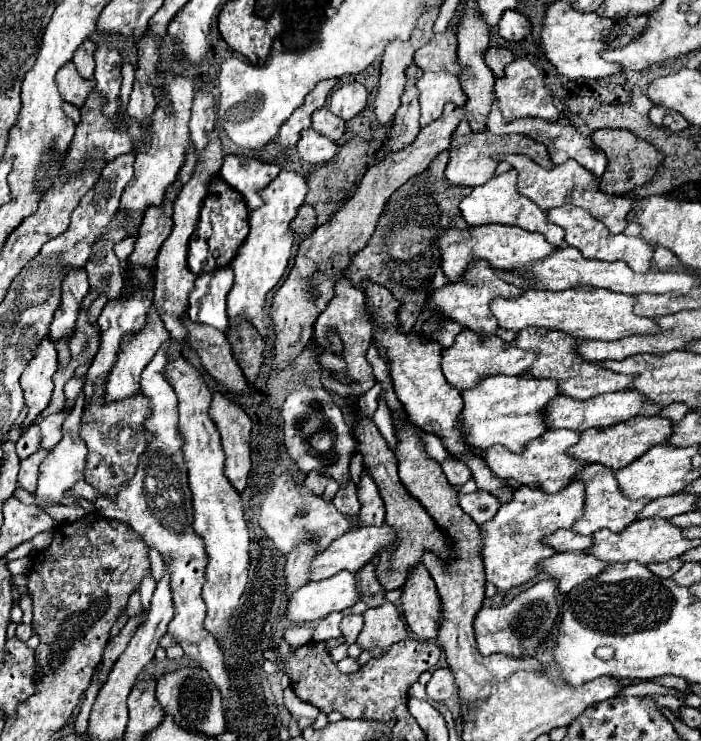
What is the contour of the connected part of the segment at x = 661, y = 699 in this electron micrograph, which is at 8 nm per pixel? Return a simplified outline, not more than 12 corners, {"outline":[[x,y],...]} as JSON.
{"outline":[[653,695],[658,706],[671,708],[679,718],[681,702],[671,695]]}

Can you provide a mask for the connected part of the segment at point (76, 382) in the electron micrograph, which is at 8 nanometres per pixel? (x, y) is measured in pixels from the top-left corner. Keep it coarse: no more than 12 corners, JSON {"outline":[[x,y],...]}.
{"outline":[[71,378],[64,387],[65,398],[74,406],[83,383]]}

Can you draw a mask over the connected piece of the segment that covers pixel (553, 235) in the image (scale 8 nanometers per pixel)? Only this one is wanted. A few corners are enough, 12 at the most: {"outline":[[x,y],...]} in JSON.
{"outline":[[509,170],[473,188],[461,214],[469,226],[511,224],[553,246],[563,230],[521,196]]}

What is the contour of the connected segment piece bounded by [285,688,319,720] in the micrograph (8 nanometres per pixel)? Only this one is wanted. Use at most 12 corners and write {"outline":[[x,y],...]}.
{"outline":[[285,688],[285,706],[293,718],[313,718],[319,710]]}

